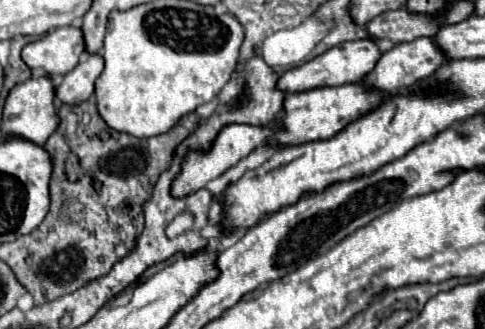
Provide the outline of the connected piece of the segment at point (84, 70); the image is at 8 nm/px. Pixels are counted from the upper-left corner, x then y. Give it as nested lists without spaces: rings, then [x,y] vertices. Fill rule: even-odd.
[[[86,54],[78,62],[78,66],[68,72],[60,86],[56,86],[56,96],[68,104],[78,106],[94,94],[94,82],[102,74],[104,60],[100,54]]]

